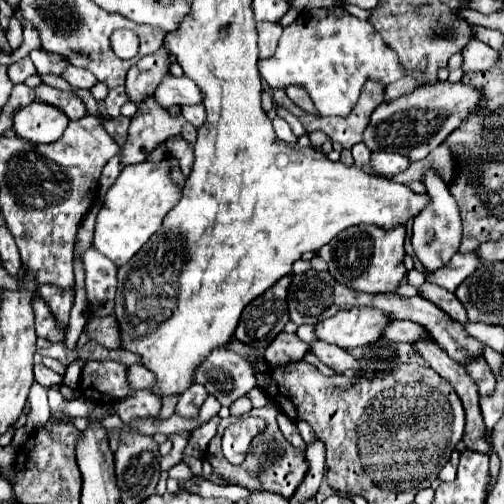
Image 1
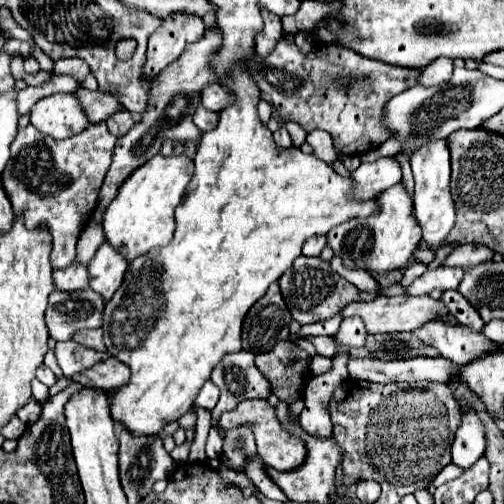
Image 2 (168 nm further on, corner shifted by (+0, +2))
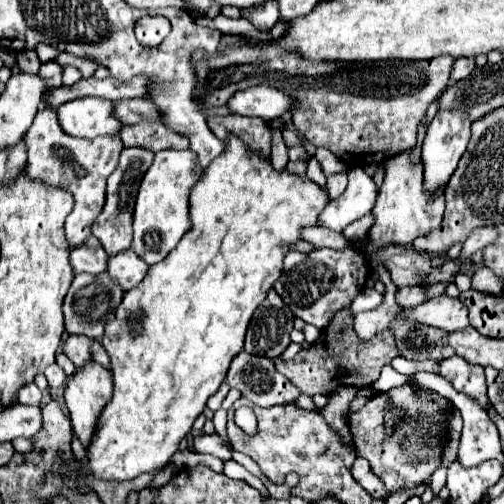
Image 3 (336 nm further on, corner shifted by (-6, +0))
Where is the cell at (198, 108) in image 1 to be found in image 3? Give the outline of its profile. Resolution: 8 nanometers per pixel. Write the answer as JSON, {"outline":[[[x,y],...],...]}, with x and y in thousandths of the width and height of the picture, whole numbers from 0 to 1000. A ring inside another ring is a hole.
{"outline":[[[444,228],[444,232],[413,232],[409,236],[417,260],[448,280],[452,264],[472,268],[496,296],[512,296],[536,312],[536,276],[532,276],[532,248],[512,232],[480,232],[480,228]]]}

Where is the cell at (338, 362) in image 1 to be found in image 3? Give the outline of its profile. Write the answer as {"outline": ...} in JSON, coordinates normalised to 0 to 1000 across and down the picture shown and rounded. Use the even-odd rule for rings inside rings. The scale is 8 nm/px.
{"outline":[[[901,704],[893,712],[877,712],[869,744],[889,752],[901,772],[948,792],[948,800],[964,812],[968,788],[964,788],[960,732],[952,724],[933,724],[917,708]]]}

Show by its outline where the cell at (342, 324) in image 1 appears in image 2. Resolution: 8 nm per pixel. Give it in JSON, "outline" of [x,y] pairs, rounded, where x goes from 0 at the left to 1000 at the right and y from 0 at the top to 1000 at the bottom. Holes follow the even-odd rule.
{"outline":[[[786,585],[786,589],[746,589],[738,601],[694,601],[679,613],[679,629],[698,629],[698,625],[710,625],[730,661],[742,665],[742,661],[790,661],[790,657],[821,657],[837,645],[845,645],[849,637],[865,637],[873,629],[885,629],[889,625],[889,613],[881,605],[881,597],[865,597],[849,585],[837,585],[837,589],[813,589],[813,585]]]}

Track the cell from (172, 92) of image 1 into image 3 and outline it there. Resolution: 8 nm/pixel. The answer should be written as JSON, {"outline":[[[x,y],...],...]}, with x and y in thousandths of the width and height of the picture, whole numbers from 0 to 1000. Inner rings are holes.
{"outline":[[[508,169],[508,173],[492,173],[484,181],[464,185],[452,196],[448,212],[456,212],[456,224],[516,232],[524,240],[536,240],[575,216],[575,192],[556,185],[544,173]]]}

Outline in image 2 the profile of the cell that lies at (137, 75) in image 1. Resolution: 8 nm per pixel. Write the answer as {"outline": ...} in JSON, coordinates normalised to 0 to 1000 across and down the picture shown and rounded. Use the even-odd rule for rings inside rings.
{"outline":[[[345,26],[321,42],[321,50],[306,62],[294,81],[290,129],[286,145],[294,153],[313,149],[325,133],[357,113],[369,89],[393,81],[405,69],[405,42],[389,30],[361,30]]]}

